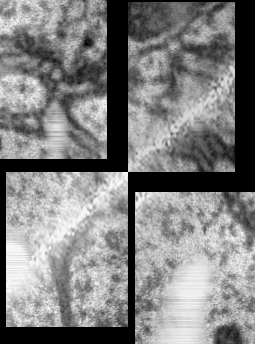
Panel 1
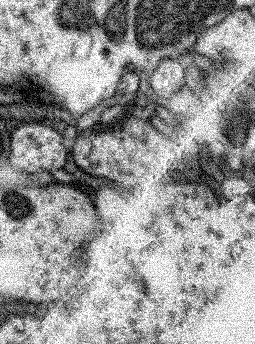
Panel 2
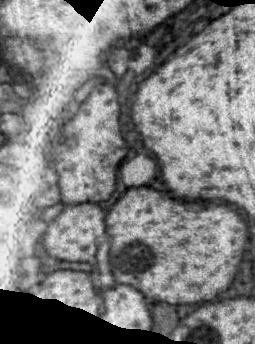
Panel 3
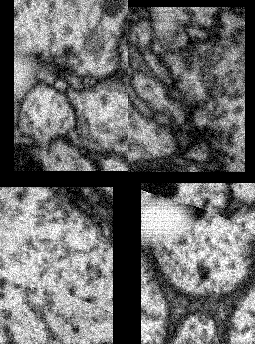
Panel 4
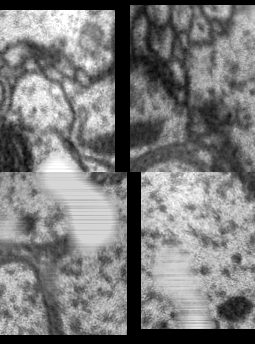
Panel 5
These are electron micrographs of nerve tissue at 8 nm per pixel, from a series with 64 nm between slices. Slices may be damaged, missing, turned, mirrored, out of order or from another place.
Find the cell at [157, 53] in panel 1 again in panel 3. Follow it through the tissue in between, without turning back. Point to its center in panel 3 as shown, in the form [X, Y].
[6, 123]

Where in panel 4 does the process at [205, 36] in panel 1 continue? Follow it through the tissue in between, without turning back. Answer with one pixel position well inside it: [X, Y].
[197, 12]

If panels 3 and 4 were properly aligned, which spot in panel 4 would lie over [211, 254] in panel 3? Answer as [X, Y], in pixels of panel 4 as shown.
[202, 268]

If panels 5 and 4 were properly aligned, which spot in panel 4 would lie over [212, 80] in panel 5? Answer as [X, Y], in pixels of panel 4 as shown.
[186, 88]

